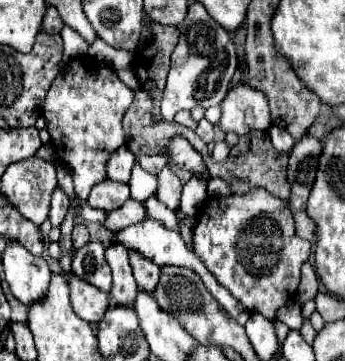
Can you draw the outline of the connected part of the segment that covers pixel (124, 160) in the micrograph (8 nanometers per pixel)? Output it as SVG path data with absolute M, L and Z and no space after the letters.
M127 145L119 147L119 151L113 151L107 159L107 179L111 181L121 181L121 183L127 183L129 177L131 177L131 167L133 167L133 161L135 161L135 155L131 153L131 149Z

